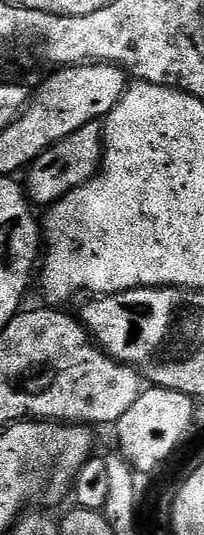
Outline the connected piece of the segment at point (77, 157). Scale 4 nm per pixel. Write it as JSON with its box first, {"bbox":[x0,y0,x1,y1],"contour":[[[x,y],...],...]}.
{"bbox":[25,123,103,208],"contour":[[[86,123],[38,155],[26,168],[25,190],[36,208],[46,208],[73,189],[85,185],[103,166],[103,123]]]}

